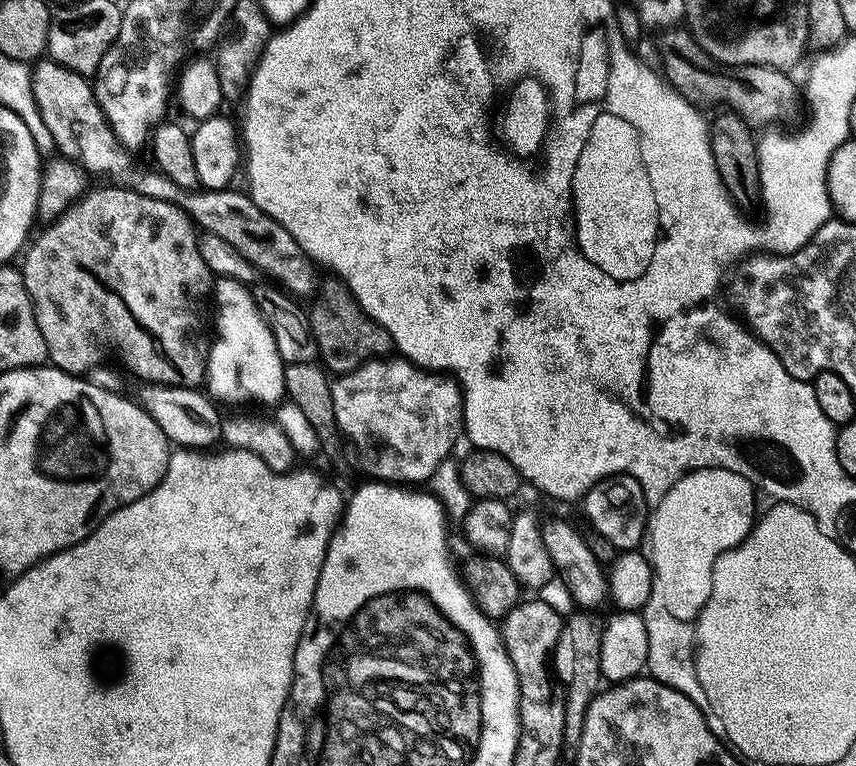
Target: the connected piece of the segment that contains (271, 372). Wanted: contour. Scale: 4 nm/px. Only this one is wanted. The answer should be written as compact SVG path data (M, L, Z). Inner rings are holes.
M217 279L214 284L214 339L208 349L207 391L222 400L257 400L272 406L286 396L284 366L274 334L254 302L252 288L238 280Z

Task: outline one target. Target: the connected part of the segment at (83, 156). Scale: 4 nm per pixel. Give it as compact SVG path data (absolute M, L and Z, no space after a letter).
M41 58L37 61L35 61L34 67L31 69L32 73L32 82L33 82L33 92L34 92L34 98L37 103L38 112L40 112L42 116L42 121L46 122L46 127L50 129L51 137L54 138L54 142L56 143L56 151L59 153L63 159L70 160L74 164L79 164L81 169L85 173L91 174L91 172L97 172L100 176L109 176L109 181L115 182L119 187L122 188L129 188L130 190L134 190L138 194L146 194L146 198L158 198L158 202L170 202L174 206L178 206L180 209L184 211L184 213L187 214L187 216L192 217L193 224L196 225L197 229L203 230L205 232L210 232L212 234L217 234L218 238L222 238L224 242L230 243L230 246L234 246L235 249L238 250L240 254L248 262L250 262L253 266L253 269L256 269L257 271L264 271L268 274L270 274L272 277L270 277L275 283L285 292L287 292L289 295L292 295L296 298L301 298L300 296L308 296L312 293L312 295L317 291L317 288L320 284L320 278L317 278L316 272L318 273L317 267L315 266L315 263L309 259L307 254L304 250L299 246L298 242L294 241L294 236L290 234L288 230L284 226L282 226L281 223L276 222L274 219L270 218L269 215L266 215L264 211L261 210L260 207L252 199L250 199L245 191L240 190L240 192L234 192L232 188L227 189L200 189L199 187L195 188L183 188L182 186L178 186L176 183L173 182L173 180L164 175L163 172L159 170L151 170L152 172L147 172L144 168L139 168L138 165L135 164L134 161L132 161L132 156L127 147L124 147L121 145L120 140L117 138L117 136L114 134L114 130L110 125L108 125L108 120L106 117L104 117L103 110L100 109L100 103L96 101L96 94L93 88L93 85L90 83L89 77L83 76L82 74L78 74L74 70L66 70L66 66L62 66L58 62L54 62L51 60L51 58Z

